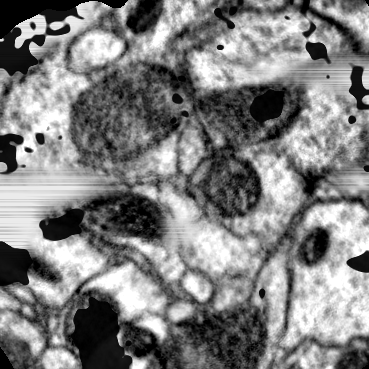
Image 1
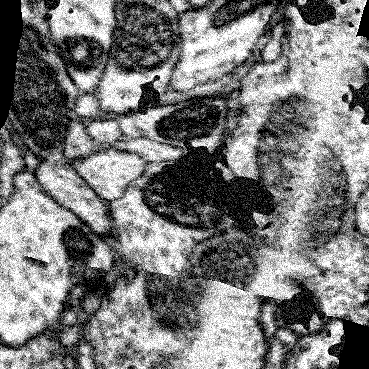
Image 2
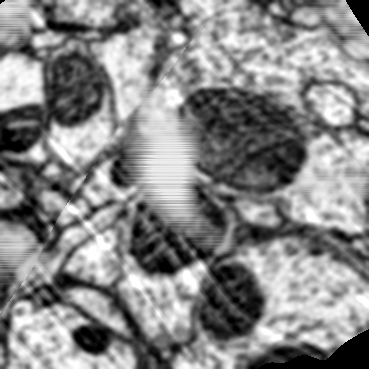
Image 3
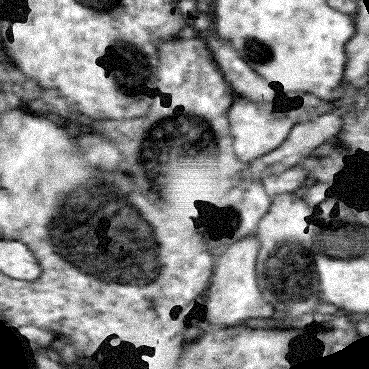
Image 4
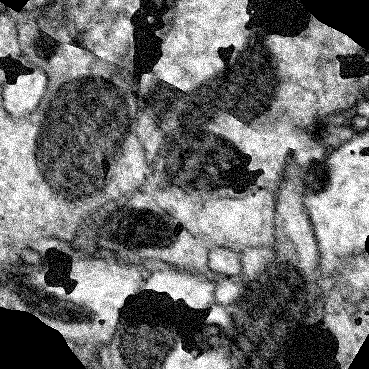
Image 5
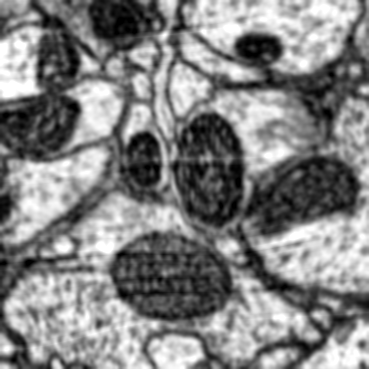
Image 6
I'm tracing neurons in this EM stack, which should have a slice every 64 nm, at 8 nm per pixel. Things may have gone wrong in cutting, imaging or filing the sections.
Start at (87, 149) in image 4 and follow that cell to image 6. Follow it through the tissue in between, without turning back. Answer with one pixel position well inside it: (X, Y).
(229, 248)

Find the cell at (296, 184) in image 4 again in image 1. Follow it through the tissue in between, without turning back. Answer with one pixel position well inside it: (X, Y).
(199, 287)

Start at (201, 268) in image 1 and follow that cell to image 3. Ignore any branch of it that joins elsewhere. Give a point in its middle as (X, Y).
(95, 262)

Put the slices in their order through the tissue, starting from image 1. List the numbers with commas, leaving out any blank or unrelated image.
1, 5, 2, 6, 3, 4

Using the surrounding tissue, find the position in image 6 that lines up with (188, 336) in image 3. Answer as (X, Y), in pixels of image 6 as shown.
(329, 136)

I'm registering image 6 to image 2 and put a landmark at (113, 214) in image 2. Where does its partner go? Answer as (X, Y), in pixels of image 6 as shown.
(228, 87)

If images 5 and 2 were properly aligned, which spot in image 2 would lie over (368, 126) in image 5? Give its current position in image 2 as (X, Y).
(59, 319)

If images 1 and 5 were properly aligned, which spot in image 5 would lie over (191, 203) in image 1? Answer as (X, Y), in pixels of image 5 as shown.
(179, 193)

